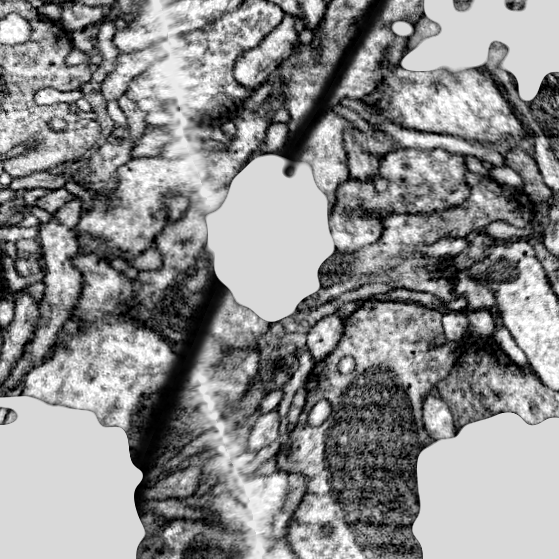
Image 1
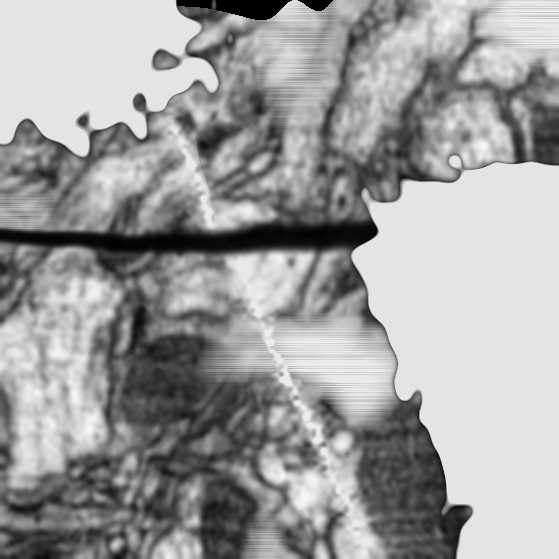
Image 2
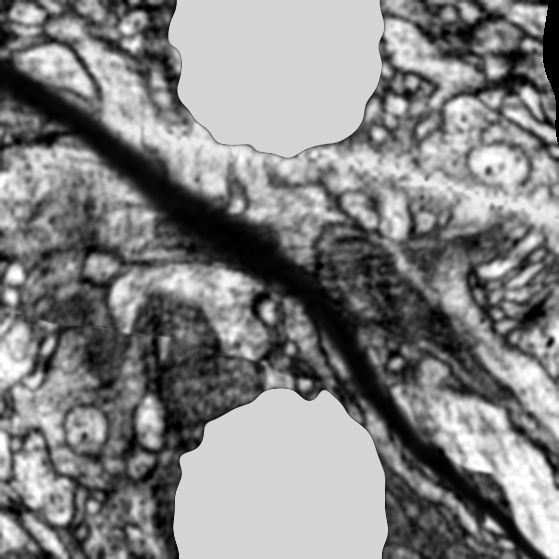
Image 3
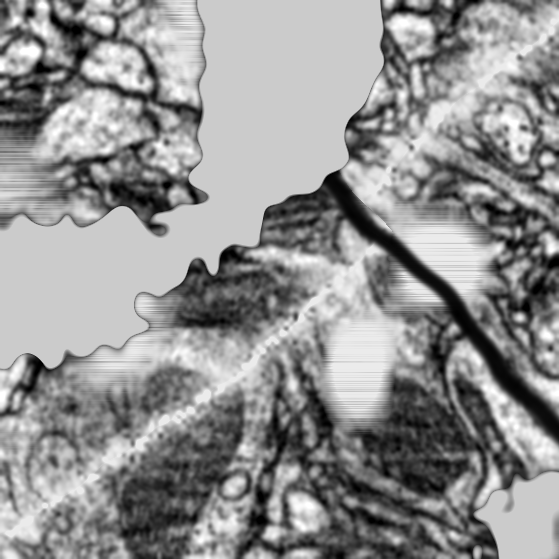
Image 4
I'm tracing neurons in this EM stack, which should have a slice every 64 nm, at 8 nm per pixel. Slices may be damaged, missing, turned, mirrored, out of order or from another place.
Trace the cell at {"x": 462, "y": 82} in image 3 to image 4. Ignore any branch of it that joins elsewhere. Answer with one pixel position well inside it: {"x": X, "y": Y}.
{"x": 417, "y": 38}

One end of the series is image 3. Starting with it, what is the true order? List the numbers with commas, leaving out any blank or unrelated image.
3, 4, 1, 2

